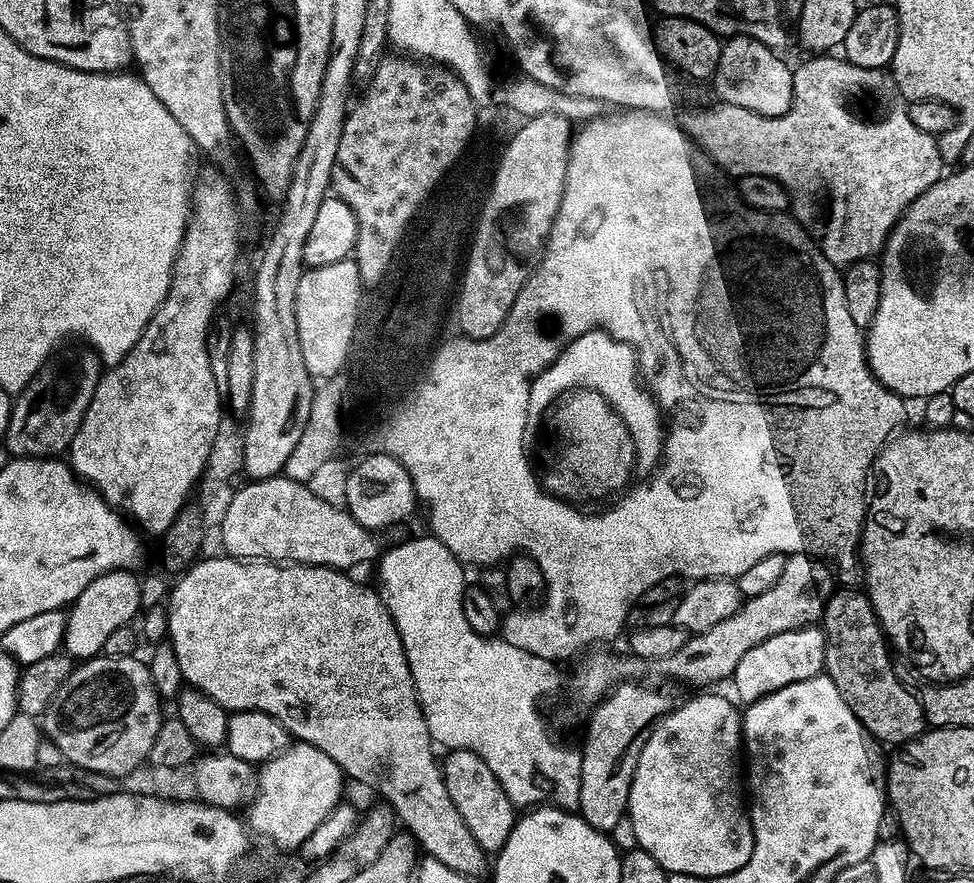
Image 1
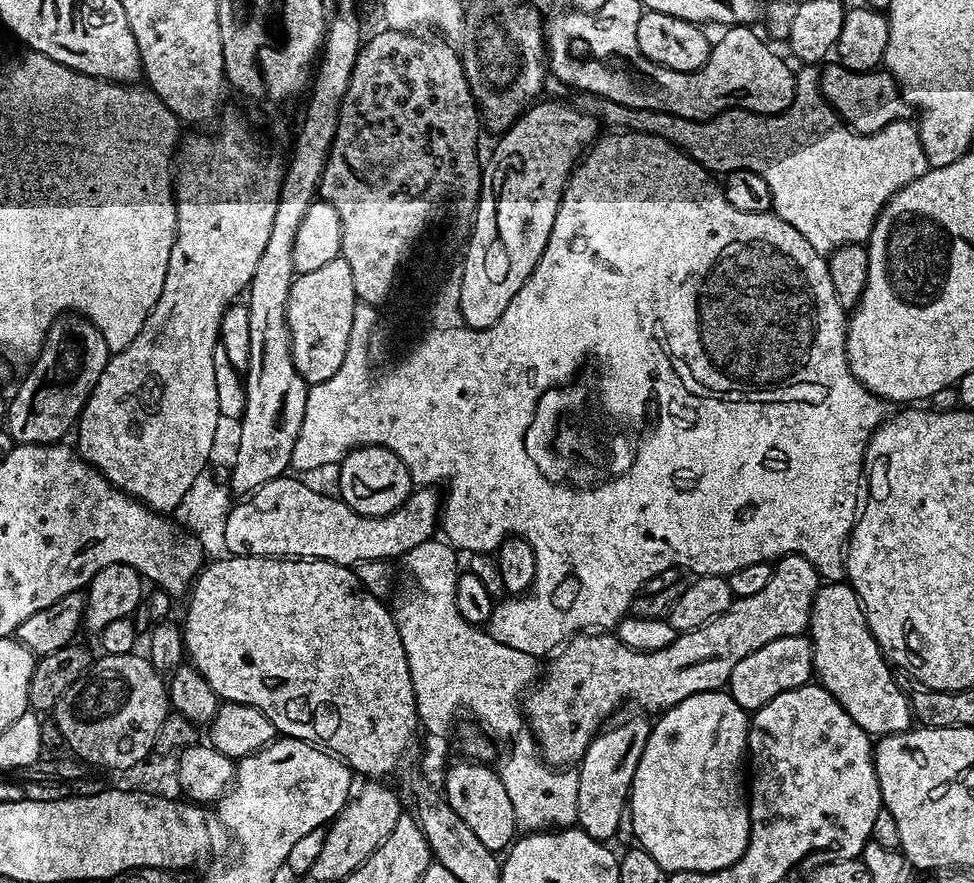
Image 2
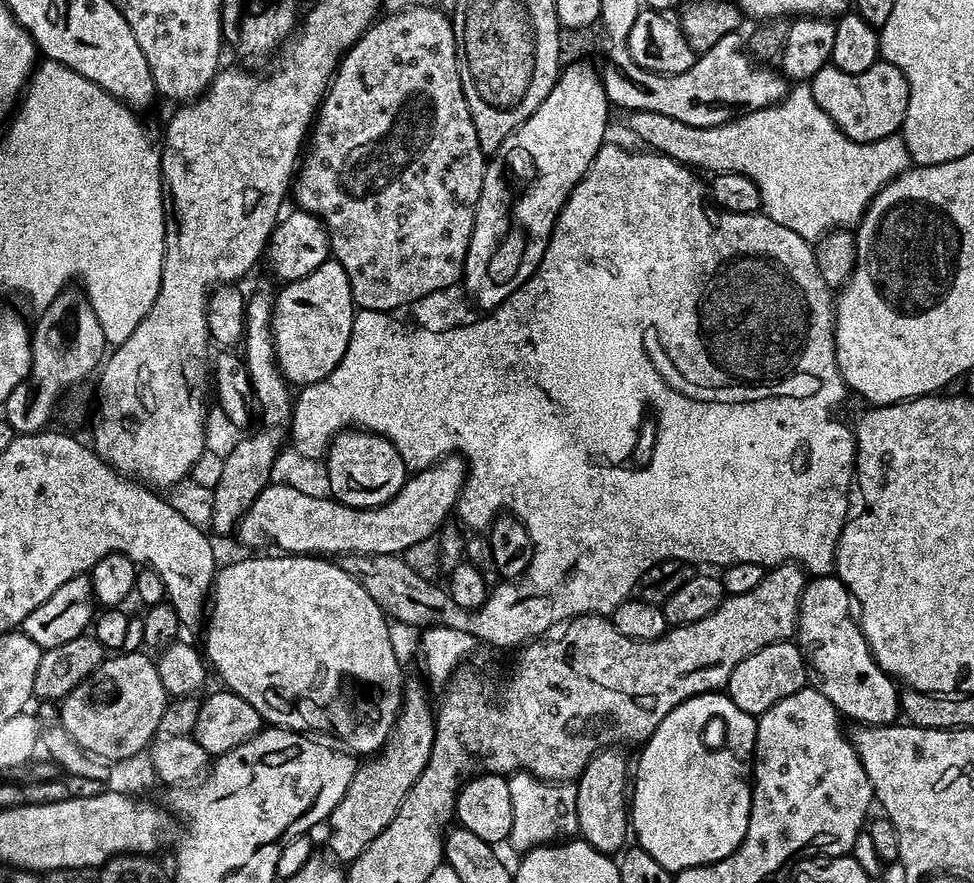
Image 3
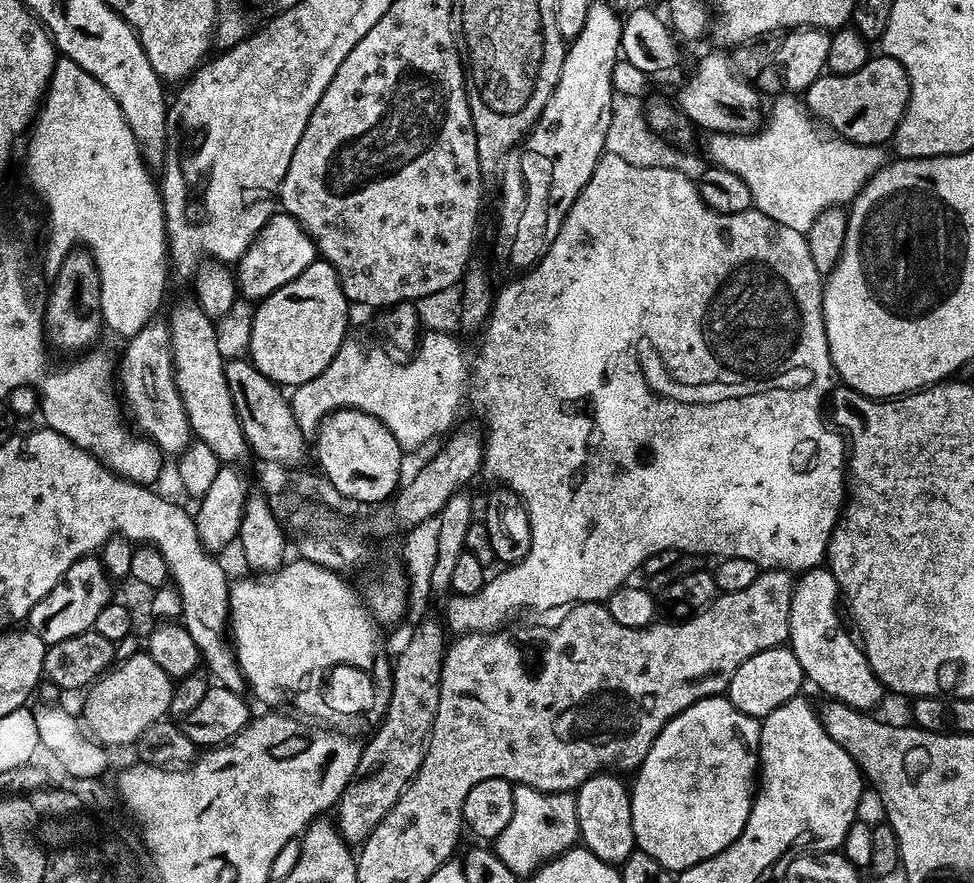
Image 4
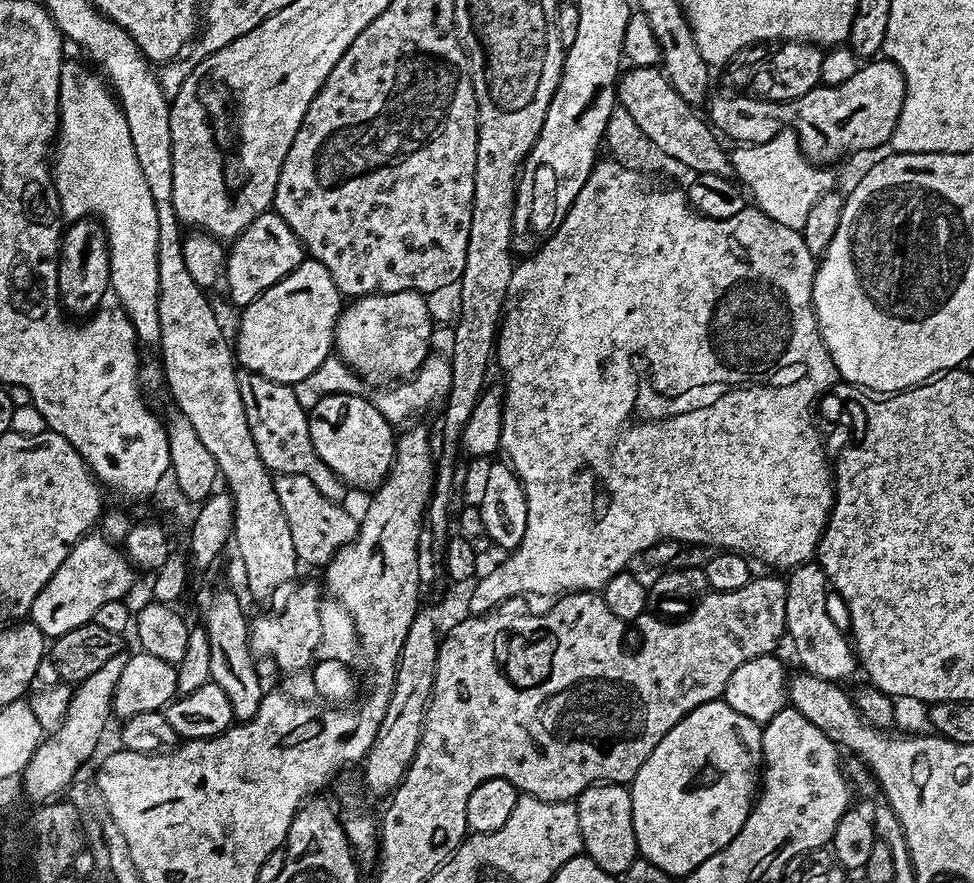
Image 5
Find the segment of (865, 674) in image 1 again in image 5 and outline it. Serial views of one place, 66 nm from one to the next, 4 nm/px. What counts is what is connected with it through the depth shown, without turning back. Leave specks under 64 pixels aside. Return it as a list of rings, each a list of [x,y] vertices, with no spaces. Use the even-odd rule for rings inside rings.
[[[819,563],[799,564],[787,573],[786,583],[786,636],[796,647],[799,667],[823,680],[845,682],[850,679],[858,672],[858,661],[845,629],[840,629],[828,613],[830,585]]]

